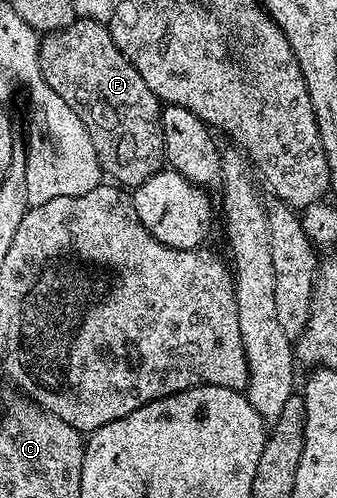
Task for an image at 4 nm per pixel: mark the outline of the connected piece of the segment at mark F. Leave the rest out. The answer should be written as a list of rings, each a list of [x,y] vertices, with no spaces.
[[[77,18],[66,28],[47,31],[39,46],[39,66],[43,79],[86,124],[94,142],[101,173],[117,185],[127,189],[147,185],[150,176],[159,173],[165,165],[165,133],[162,130],[163,103],[146,85],[138,70],[114,43],[111,29],[92,18]]]

